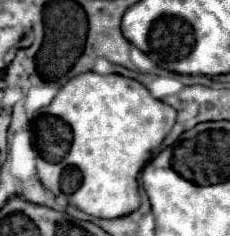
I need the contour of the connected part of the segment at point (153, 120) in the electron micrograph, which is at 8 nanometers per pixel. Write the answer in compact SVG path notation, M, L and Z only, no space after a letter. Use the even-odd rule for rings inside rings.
M85 72L71 78L71 82L67 82L67 86L59 90L55 100L49 106L41 108L39 112L43 116L35 118L33 132L35 132L35 146L41 154L41 158L37 158L37 174L43 186L53 194L59 192L65 194L73 206L97 218L121 218L123 214L135 212L139 208L137 174L155 156L157 148L171 132L177 116L175 108L153 98L149 90L137 80L125 78L121 74L101 76L95 72Z

